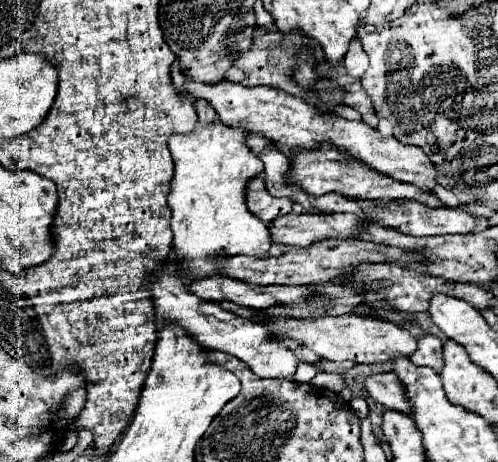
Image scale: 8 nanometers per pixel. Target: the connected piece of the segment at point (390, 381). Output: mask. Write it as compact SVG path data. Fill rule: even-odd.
M394 373L368 377L364 379L364 385L372 399L382 403L386 409L410 415L410 403L406 403L406 395L402 395L402 383L398 383L398 377Z

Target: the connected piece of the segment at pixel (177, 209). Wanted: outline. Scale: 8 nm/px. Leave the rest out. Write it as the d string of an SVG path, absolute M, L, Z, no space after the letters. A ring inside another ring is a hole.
M214 121L210 127L200 127L190 135L170 135L170 151L174 157L174 179L172 191L168 195L168 205L172 209L170 229L174 233L172 249L182 259L182 275L192 279L212 277L220 271L216 263L218 257L232 257L232 255L254 255L254 257L268 257L272 239L270 231L256 215L250 213L246 205L246 187L250 179L264 171L260 159L246 147L244 143L246 131L240 127L226 127L220 121Z

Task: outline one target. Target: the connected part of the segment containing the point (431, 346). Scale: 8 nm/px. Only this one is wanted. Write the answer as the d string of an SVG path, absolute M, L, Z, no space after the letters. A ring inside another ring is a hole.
M426 335L418 339L418 351L410 357L410 361L418 367L430 367L434 371L442 371L442 341L434 335Z

